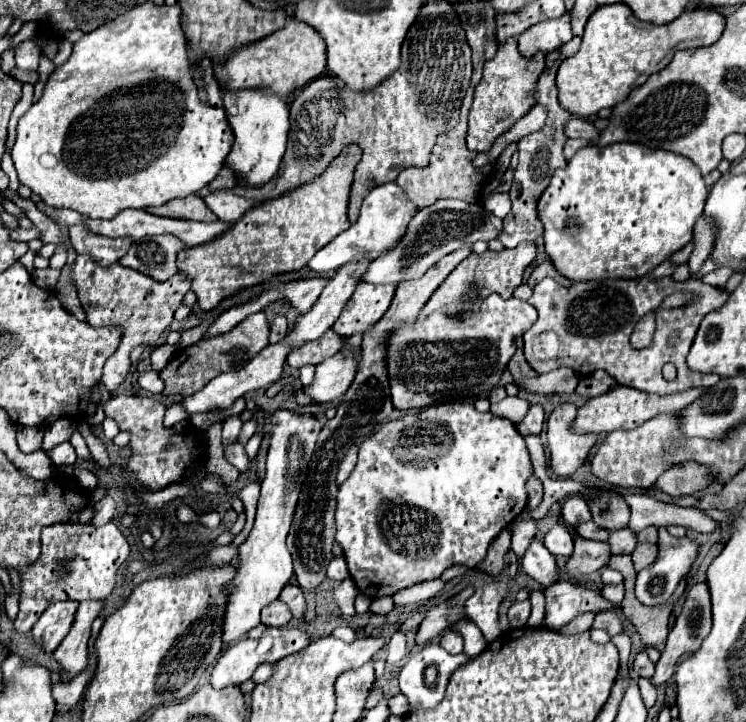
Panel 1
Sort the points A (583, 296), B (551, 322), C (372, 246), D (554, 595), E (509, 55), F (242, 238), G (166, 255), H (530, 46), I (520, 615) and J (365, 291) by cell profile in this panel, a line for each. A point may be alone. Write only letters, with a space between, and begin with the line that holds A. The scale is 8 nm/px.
A B
C
D
E
F
G
H
I
J

